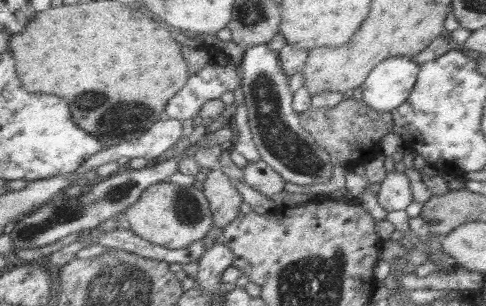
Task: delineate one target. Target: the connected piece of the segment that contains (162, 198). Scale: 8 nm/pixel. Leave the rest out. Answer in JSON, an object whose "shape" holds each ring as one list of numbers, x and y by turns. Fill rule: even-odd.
{"shape":[[172,181,159,182,143,192,142,198,126,210,131,229,154,244,183,249,208,236,215,229,214,213,205,191]]}

